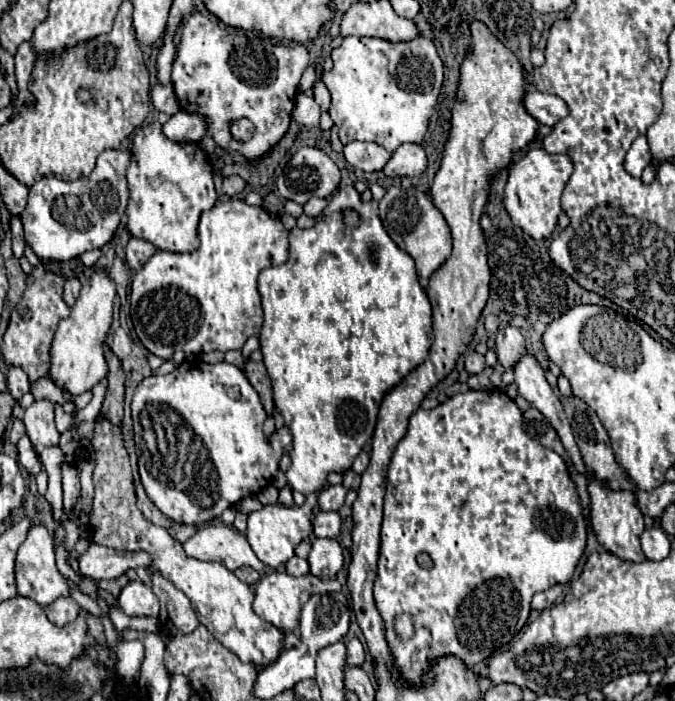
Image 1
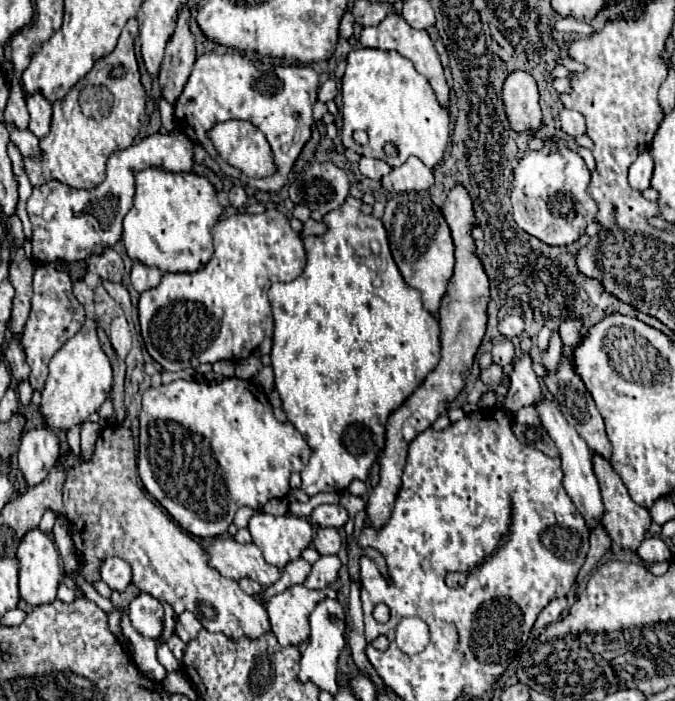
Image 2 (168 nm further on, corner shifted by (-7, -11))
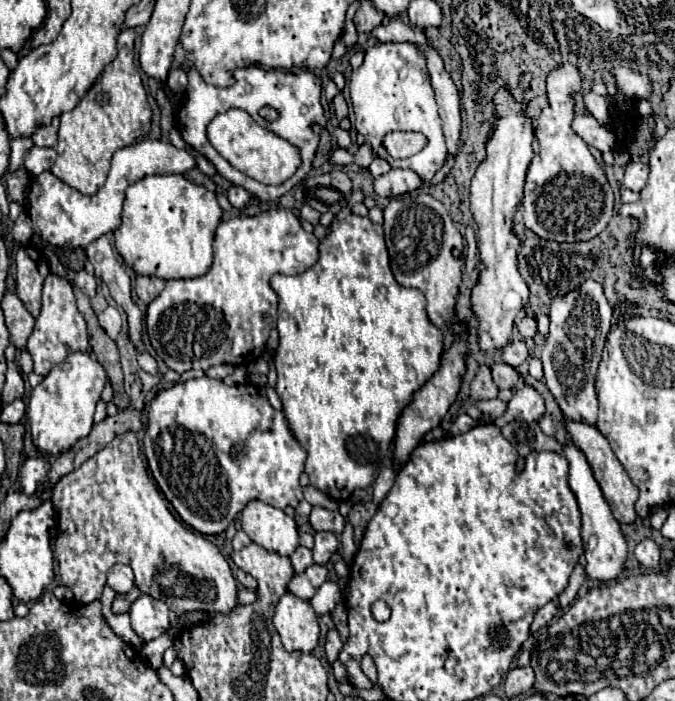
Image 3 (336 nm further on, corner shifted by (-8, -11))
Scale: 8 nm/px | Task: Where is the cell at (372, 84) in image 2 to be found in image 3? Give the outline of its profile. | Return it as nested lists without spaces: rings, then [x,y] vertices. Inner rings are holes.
[[[385,42],[375,44],[365,52],[365,62],[361,68],[351,74],[351,104],[355,110],[355,128],[361,132],[367,142],[373,146],[373,152],[379,158],[385,158],[393,168],[411,168],[425,182],[433,178],[433,174],[447,160],[445,136],[441,130],[441,118],[437,114],[435,92],[431,86],[431,78],[427,72],[427,62],[423,50],[411,42]],[[393,130],[403,132],[421,132],[427,136],[429,144],[415,156],[405,160],[397,160],[389,156],[383,146],[385,134]]]

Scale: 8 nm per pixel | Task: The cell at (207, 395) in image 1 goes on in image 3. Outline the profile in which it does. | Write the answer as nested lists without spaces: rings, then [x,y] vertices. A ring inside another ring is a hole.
[[[207,376],[187,380],[185,384],[175,384],[173,388],[159,392],[147,406],[147,412],[149,428],[143,444],[151,474],[183,522],[201,534],[219,534],[227,530],[233,518],[253,498],[275,508],[297,506],[303,500],[299,476],[307,452],[303,452],[301,444],[291,434],[283,412],[273,410],[253,384],[227,386],[225,382]]]

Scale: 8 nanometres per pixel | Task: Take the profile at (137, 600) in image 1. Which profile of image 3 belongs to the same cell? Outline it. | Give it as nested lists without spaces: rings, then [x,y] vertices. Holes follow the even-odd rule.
[[[141,594],[131,606],[131,628],[145,642],[159,638],[169,628],[169,608],[161,600]]]

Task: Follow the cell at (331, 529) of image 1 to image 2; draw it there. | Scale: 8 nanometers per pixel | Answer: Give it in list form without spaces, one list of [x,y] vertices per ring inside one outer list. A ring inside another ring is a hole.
[[[320,528],[314,536],[314,548],[320,554],[338,554],[342,548],[342,536],[336,528]]]

